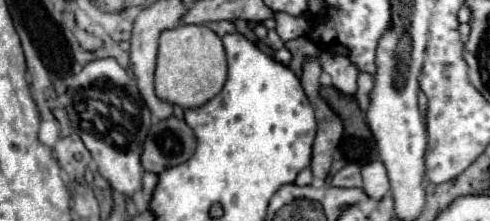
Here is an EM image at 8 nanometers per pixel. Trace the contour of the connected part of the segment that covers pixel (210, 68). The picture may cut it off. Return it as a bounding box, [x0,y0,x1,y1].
[156,25,226,109]

